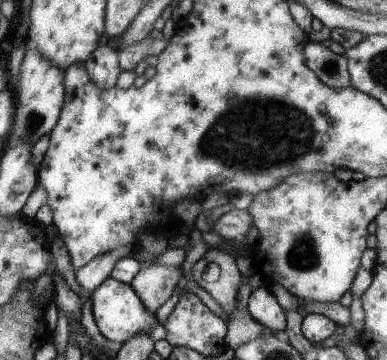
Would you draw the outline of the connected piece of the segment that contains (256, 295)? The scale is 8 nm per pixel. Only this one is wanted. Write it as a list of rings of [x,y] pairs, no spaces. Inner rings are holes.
[[[260,286],[249,294],[249,301],[245,308],[248,316],[273,333],[283,332],[285,329],[286,312],[277,304],[268,287]]]

